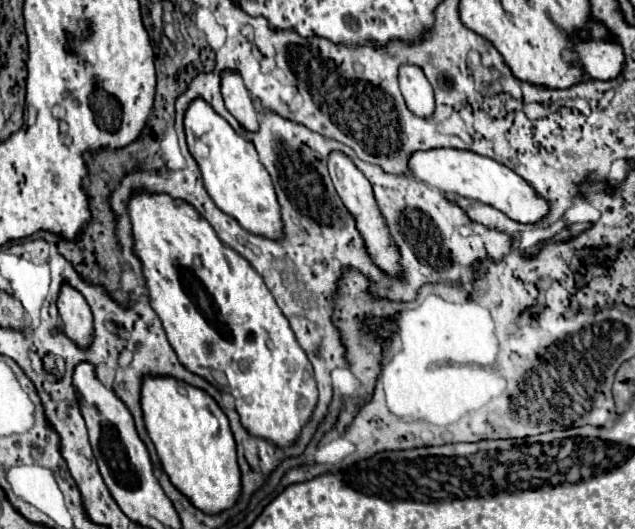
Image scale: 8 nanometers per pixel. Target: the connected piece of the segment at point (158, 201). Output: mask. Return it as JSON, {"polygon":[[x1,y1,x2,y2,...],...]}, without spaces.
{"polygon":[[138,194,138,196,134,196,130,200,128,210,130,210,130,220,132,220,132,232,134,232,134,250,136,250,138,258,142,260,142,266,144,266,144,276,146,276,146,284,148,284,148,292,150,292,150,304,152,304,154,312,158,314,158,318,162,320,166,336,168,336,170,344,174,346,174,350,176,350,178,360,182,362,182,366,188,372,192,372,192,374,202,376,204,380,208,380,214,388,230,392,234,396,234,400,236,400,236,412,240,414,240,422,242,422,242,426,246,426,246,430,250,434,254,434,256,438,272,442,276,448,286,448,292,442,296,442,298,436,300,436,300,430,312,418,312,412,314,412,316,402,318,402,318,388,316,388,316,380,314,380,314,374,312,374,312,364,306,358,306,354,300,348,300,344,296,342,296,336,294,336,288,320,280,312,280,308,274,302,274,298,272,298,270,290,266,288,264,280,256,274,256,270,238,252,234,252,230,246,226,246,226,244,222,244,218,240,214,228,204,218,200,218,200,214,190,204,180,202,180,200,172,200,166,194,162,194,162,196]]}

